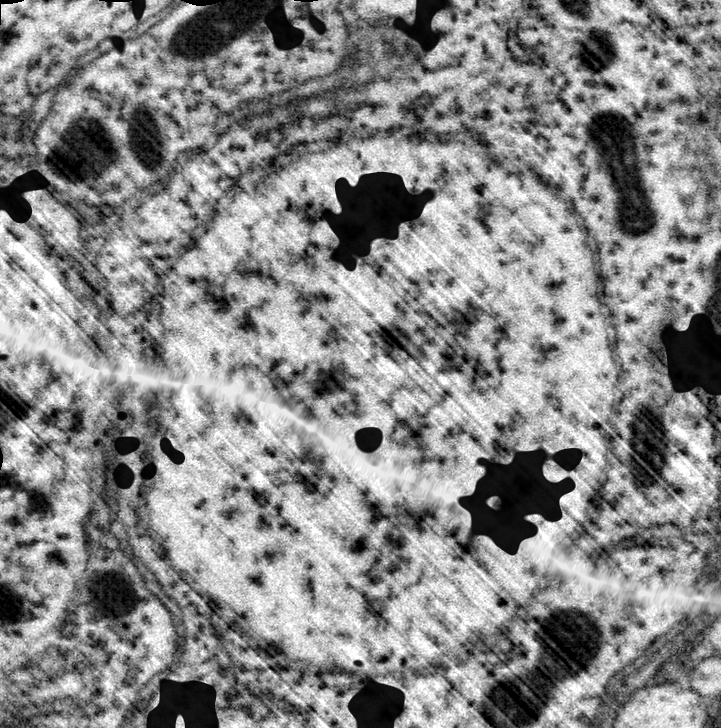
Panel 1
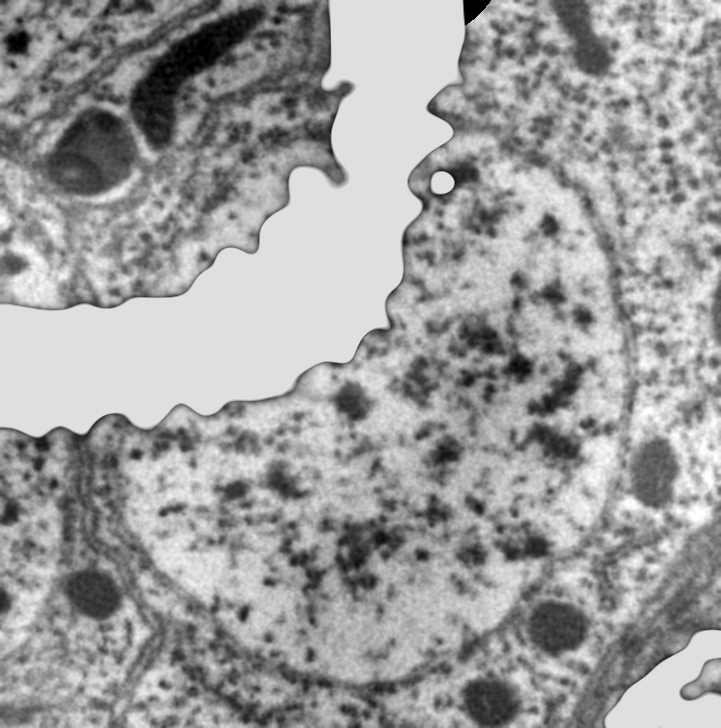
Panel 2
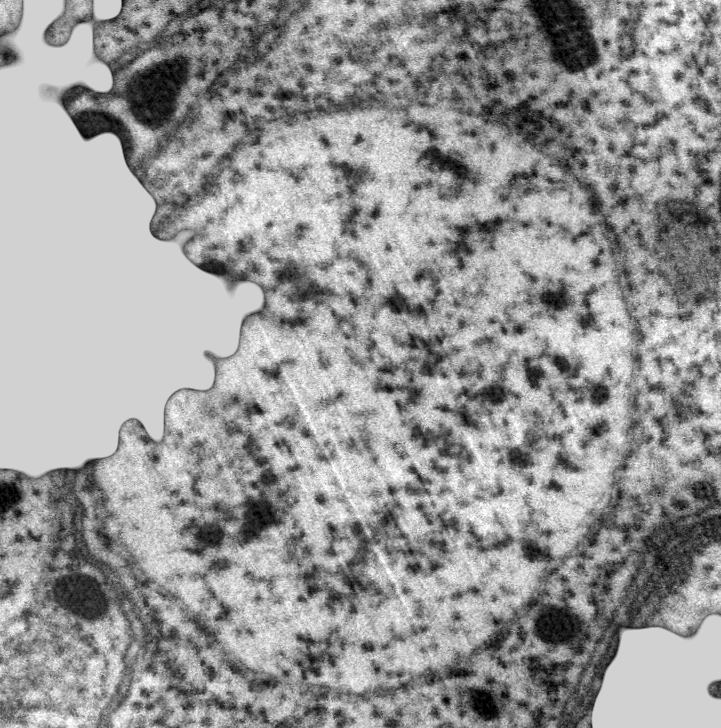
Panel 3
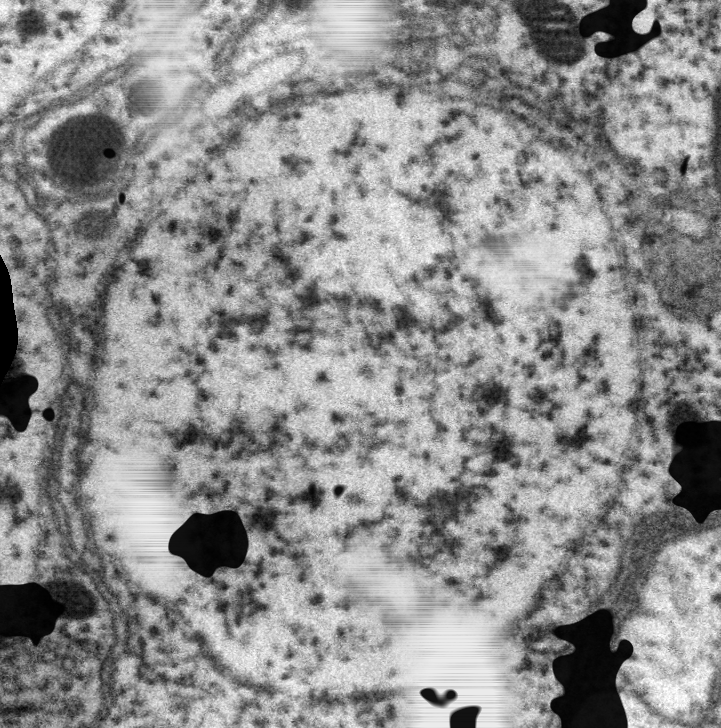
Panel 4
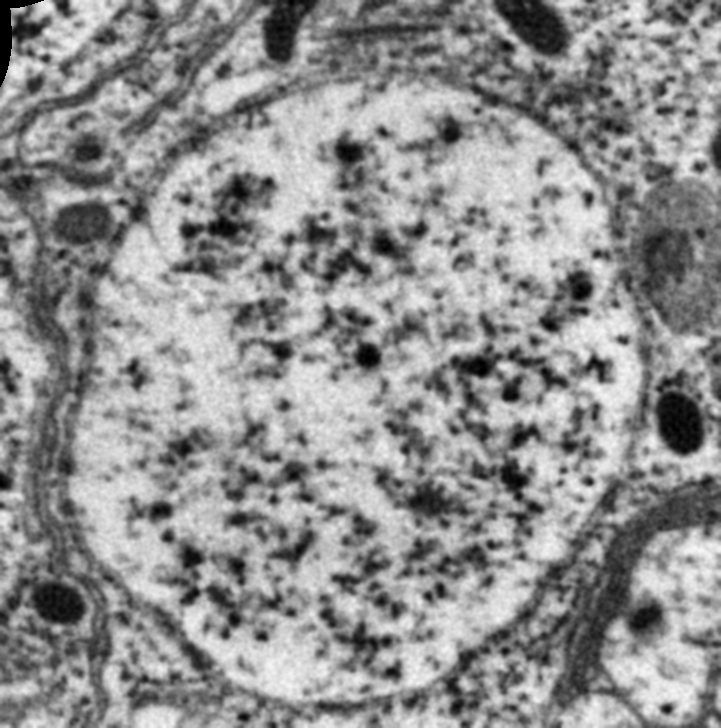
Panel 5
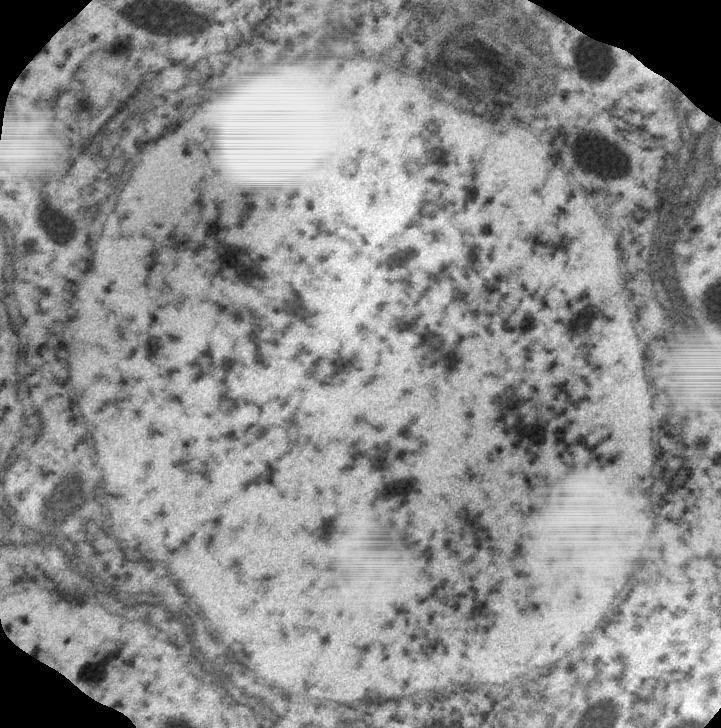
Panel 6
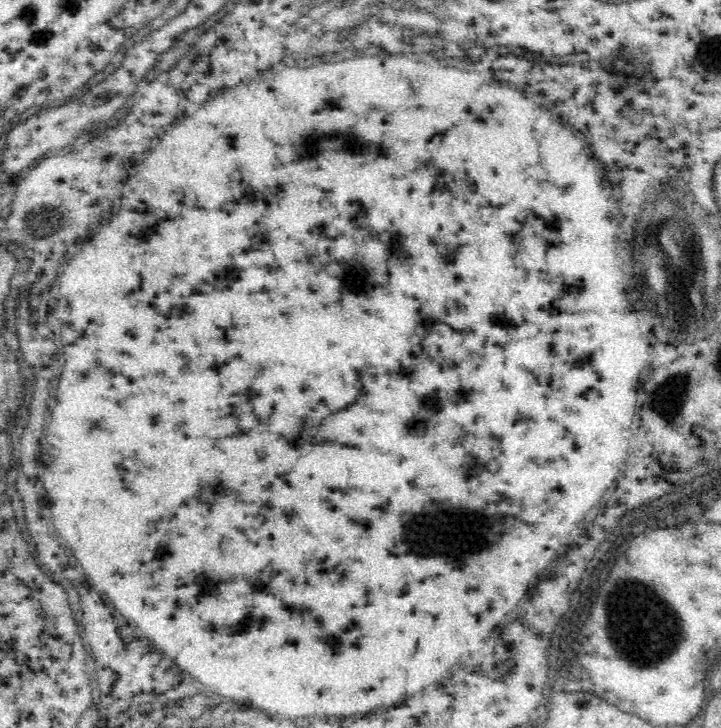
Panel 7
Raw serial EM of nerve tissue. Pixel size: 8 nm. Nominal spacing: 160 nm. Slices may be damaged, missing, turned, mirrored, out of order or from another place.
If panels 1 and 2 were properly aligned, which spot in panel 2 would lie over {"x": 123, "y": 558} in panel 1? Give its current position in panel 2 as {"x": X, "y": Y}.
{"x": 114, "y": 555}

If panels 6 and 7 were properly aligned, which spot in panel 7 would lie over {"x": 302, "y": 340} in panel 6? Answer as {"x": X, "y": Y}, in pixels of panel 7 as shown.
{"x": 342, "y": 304}

